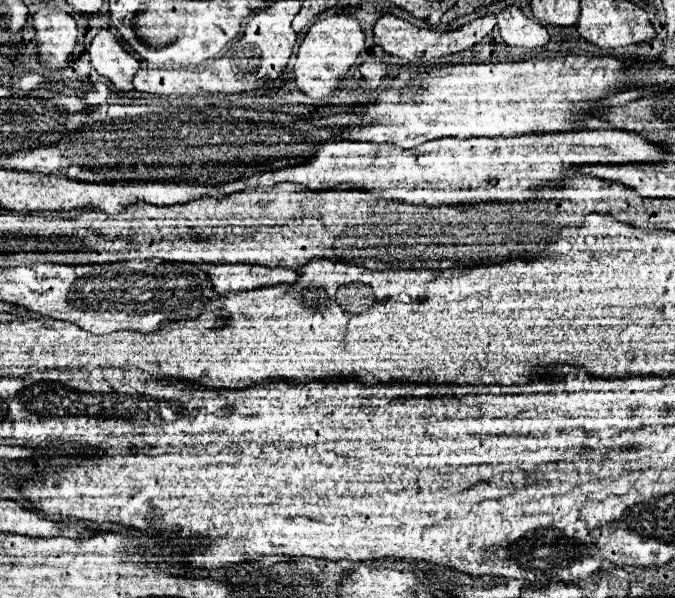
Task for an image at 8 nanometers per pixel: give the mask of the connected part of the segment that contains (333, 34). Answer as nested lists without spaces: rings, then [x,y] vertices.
[[[333,14],[317,20],[305,34],[297,58],[295,58],[295,80],[297,88],[315,100],[323,100],[337,88],[337,82],[347,74],[349,66],[355,64],[357,56],[365,50],[365,32],[361,22],[353,14]]]

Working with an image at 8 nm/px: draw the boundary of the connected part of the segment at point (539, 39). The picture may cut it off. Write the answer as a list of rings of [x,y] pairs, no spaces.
[[[509,4],[497,14],[497,26],[509,46],[545,46],[549,42],[547,28],[525,16],[525,12],[515,4]]]

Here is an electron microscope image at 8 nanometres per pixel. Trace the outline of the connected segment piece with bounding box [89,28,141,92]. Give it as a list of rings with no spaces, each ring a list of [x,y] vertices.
[[[99,28],[97,36],[89,46],[89,54],[95,70],[109,82],[113,82],[117,90],[133,90],[131,82],[135,72],[141,68],[141,62],[117,42],[109,28]]]

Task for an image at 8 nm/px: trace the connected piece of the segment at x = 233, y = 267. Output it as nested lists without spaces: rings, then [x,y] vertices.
[[[205,264],[217,294],[233,294],[275,284],[295,284],[299,274],[289,268],[269,268],[259,264]]]

